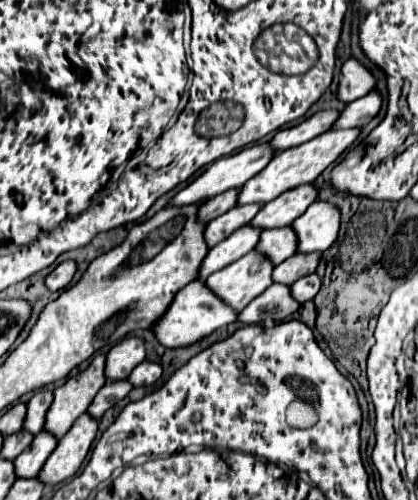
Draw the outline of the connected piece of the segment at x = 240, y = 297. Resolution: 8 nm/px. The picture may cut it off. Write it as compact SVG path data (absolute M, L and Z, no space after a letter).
M256 249L230 263L206 279L206 285L236 311L242 311L252 299L264 293L272 281L274 263Z

